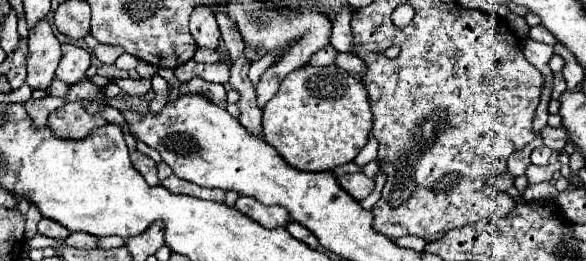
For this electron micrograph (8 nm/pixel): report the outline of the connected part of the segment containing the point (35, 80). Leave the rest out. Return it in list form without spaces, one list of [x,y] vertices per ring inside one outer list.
[[[44,19],[34,29],[30,29],[28,37],[28,77],[26,83],[30,89],[48,89],[52,79],[56,77],[56,67],[60,63],[60,43],[54,37],[50,23]]]

